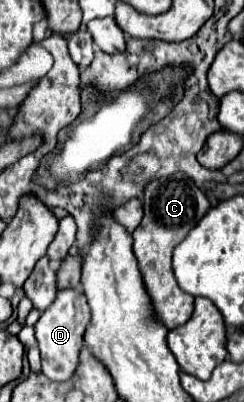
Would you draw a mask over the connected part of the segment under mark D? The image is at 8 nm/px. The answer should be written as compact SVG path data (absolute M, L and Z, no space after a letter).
M61 289L55 301L41 313L35 323L35 339L41 349L41 371L51 381L67 381L79 363L79 351L83 345L83 333L89 323L89 305L83 289Z

